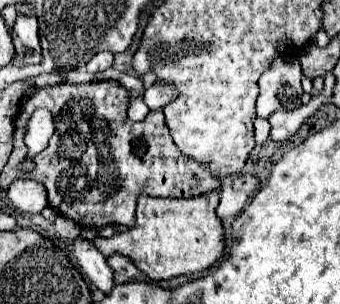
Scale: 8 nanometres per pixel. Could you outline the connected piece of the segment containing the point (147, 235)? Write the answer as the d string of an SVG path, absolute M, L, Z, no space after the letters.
M217 191L189 199L159 199L141 195L137 203L135 227L131 227L127 233L117 233L111 239L97 235L93 243L107 257L111 253L121 253L133 259L133 263L151 281L201 273L215 265L225 253L225 229L215 213L217 205Z

